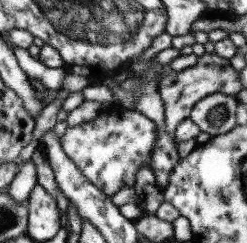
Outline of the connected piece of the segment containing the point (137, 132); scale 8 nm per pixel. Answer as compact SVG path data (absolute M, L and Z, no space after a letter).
M115 107L79 125L67 126L60 137L60 147L89 183L111 197L121 188L134 184L139 167L148 167L155 136L155 125L147 117L131 109Z

